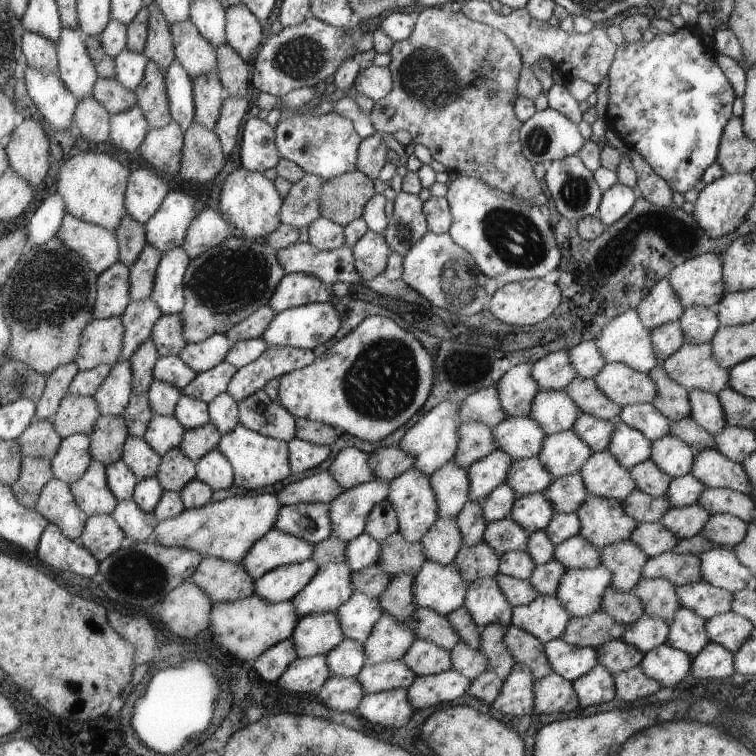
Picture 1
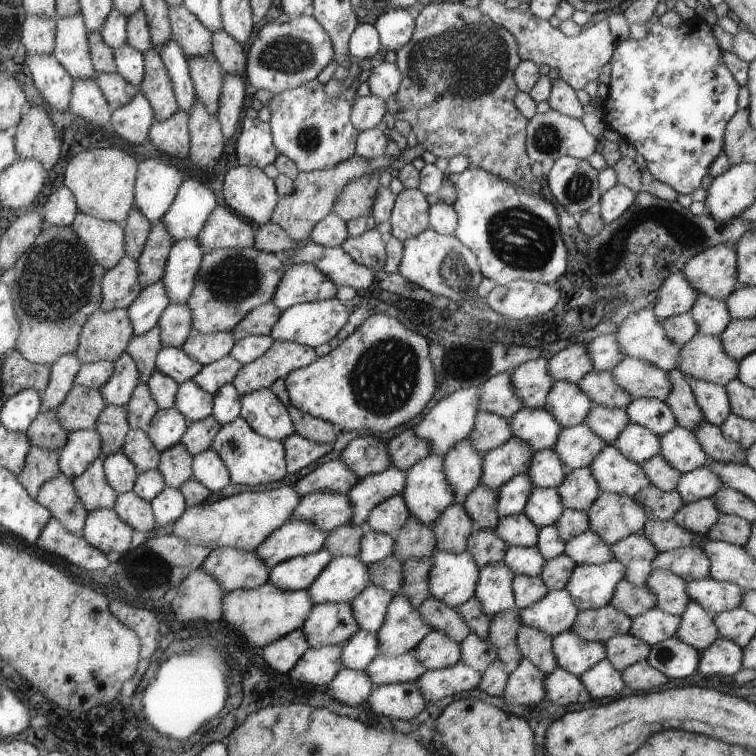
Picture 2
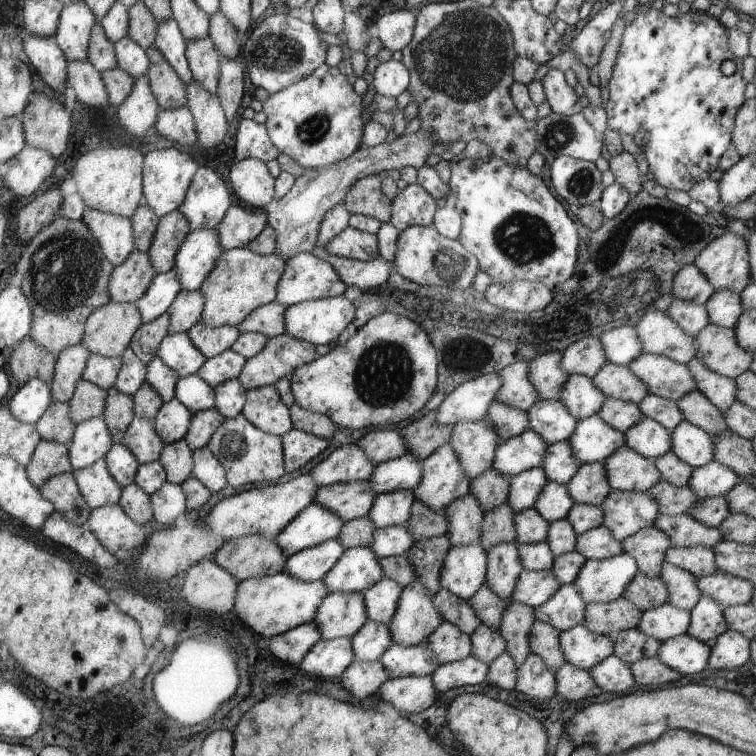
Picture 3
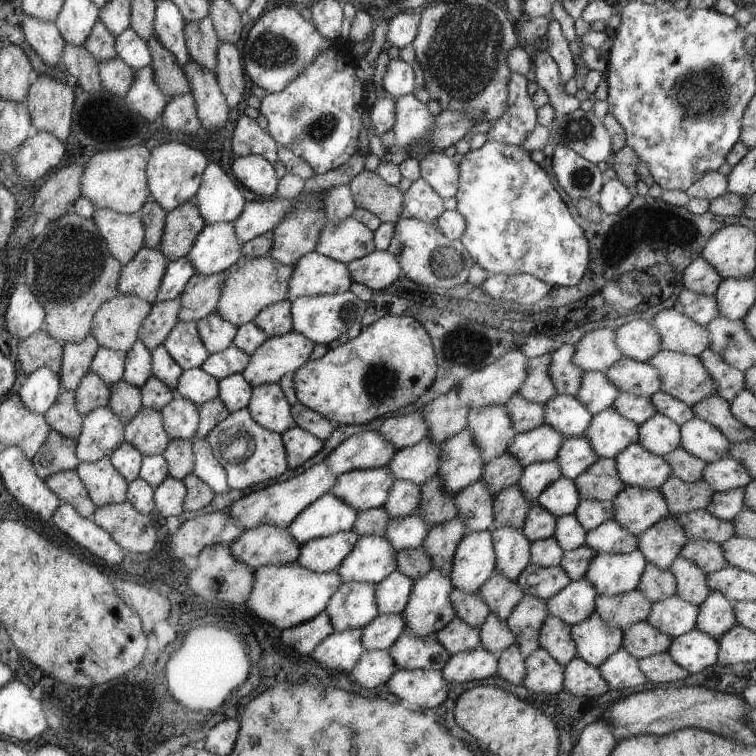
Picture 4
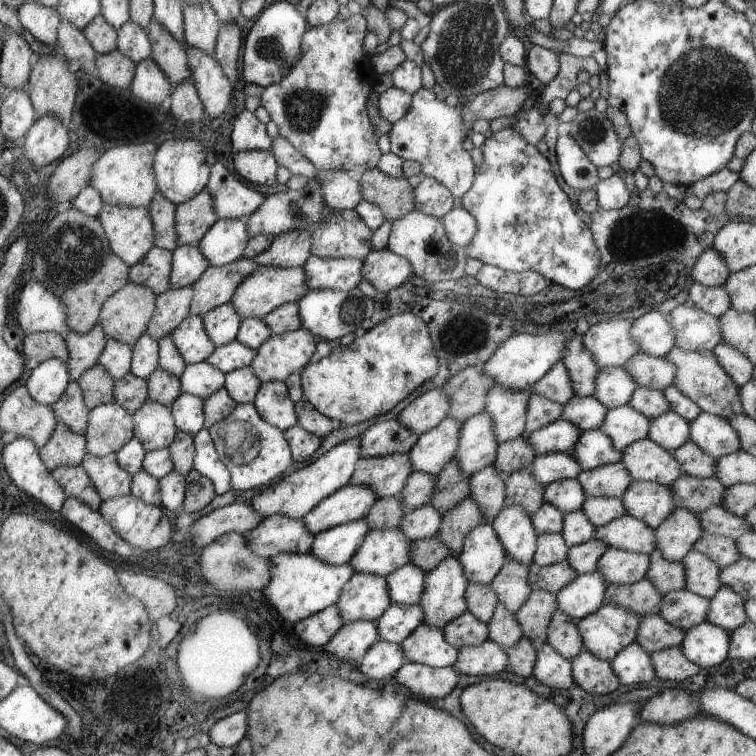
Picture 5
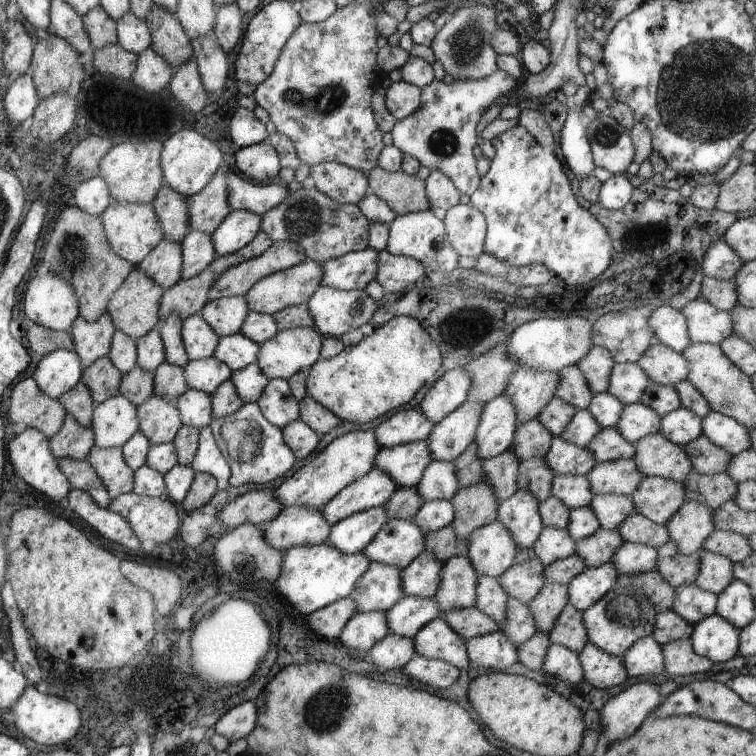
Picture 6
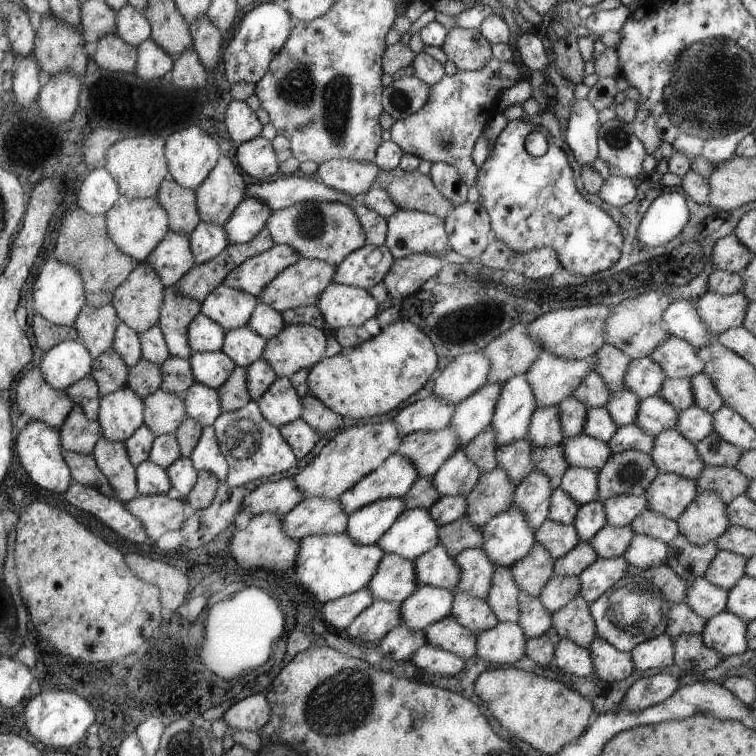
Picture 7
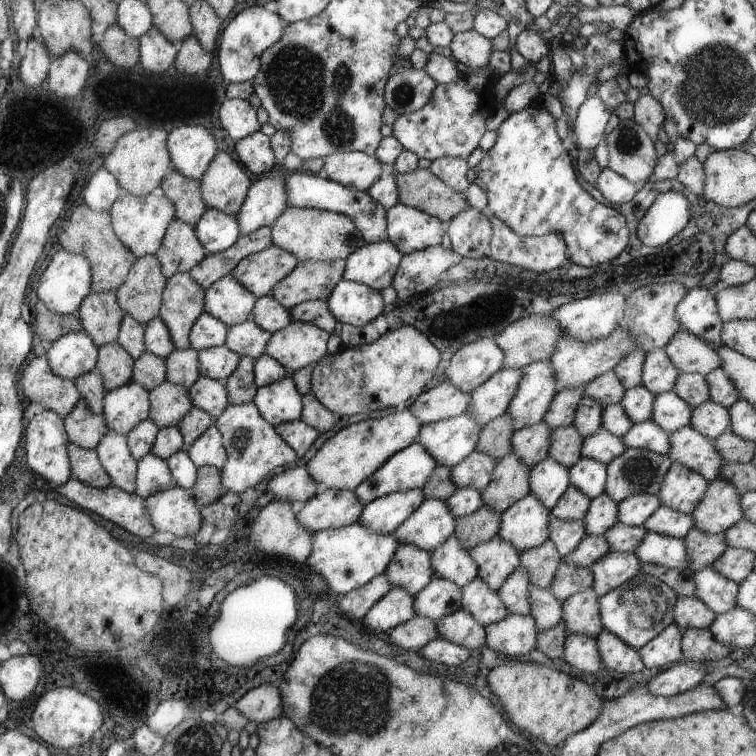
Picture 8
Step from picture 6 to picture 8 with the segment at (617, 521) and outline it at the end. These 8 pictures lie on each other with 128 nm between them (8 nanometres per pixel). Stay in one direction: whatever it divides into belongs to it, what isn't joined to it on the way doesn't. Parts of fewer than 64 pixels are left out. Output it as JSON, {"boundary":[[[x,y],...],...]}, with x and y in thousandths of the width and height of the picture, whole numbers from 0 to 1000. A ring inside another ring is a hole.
{"boundary":[[[844,652],[817,667],[817,690],[828,696],[852,693],[873,672],[873,659],[868,655]]]}

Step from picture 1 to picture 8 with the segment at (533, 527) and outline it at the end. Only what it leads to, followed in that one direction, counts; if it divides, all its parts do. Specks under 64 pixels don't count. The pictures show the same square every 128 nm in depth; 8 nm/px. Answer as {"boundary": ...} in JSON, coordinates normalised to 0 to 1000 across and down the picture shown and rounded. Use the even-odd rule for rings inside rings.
{"boundary":[[[767,604],[751,624],[755,627],[754,638],[759,646],[770,649],[778,659],[788,659],[799,651],[803,632],[803,614]]]}

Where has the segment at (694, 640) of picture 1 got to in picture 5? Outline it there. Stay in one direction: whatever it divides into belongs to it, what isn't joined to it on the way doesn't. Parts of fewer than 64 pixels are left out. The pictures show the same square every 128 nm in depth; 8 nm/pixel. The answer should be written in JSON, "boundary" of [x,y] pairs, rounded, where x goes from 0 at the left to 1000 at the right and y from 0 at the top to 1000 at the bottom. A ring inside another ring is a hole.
{"boundary":[[[954,775],[954,779],[939,791],[934,823],[940,823],[963,836],[974,833],[989,820],[984,796],[983,788],[974,786],[968,778]]]}

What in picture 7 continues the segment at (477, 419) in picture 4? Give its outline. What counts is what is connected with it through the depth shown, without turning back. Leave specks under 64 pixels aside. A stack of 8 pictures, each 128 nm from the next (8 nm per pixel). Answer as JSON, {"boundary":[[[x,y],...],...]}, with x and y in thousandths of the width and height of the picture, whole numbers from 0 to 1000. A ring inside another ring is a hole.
{"boundary":[[[730,466],[714,468],[696,492],[704,511],[704,524],[709,528],[709,540],[735,537],[755,524],[775,495],[783,493],[788,479],[788,468],[772,476],[749,476]]]}

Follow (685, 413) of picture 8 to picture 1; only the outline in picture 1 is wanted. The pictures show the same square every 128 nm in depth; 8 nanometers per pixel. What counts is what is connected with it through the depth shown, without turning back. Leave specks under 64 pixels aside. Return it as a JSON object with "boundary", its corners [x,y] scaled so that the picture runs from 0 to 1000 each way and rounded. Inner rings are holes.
{"boundary":[[[757,567],[725,575],[717,594],[709,604],[733,634],[765,626],[784,601],[780,590]]]}

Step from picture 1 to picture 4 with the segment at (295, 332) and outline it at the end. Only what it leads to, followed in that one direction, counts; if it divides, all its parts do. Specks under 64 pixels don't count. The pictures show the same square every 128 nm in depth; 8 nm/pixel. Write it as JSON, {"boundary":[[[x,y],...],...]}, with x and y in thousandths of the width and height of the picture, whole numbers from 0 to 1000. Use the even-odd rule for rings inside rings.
{"boundary":[[[464,385],[429,392],[398,392],[390,394],[386,401],[386,431],[394,442],[401,442],[418,455],[427,455],[430,459],[443,456],[446,447],[463,433],[476,429],[481,414],[485,413],[487,401],[479,399],[471,389]]]}

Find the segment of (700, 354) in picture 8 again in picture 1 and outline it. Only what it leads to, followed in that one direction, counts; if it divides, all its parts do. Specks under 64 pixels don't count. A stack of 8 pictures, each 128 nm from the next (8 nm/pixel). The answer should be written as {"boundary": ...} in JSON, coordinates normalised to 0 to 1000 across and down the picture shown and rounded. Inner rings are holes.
{"boundary":[[[763,496],[747,519],[763,532],[771,546],[788,550],[788,554],[820,558],[817,554],[824,544],[824,537],[803,526],[803,522],[783,499],[775,501]]]}

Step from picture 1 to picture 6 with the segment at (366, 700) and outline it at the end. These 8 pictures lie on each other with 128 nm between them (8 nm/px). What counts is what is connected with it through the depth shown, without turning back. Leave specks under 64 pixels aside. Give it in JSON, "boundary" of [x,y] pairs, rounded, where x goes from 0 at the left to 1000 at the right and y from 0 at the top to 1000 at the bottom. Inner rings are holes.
{"boundary":[[[552,865],[533,881],[532,889],[558,905],[583,913],[594,910],[606,899],[608,885],[598,878],[590,878],[586,873],[571,873]]]}

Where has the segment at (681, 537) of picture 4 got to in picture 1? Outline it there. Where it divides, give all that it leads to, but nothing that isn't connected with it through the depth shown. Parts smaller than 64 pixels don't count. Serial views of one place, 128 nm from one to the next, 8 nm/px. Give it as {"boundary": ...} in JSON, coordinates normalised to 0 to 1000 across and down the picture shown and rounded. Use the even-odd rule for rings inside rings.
{"boundary":[[[833,713],[795,726],[795,747],[810,757],[808,775],[819,783],[836,782],[844,774],[857,741],[852,728]]]}

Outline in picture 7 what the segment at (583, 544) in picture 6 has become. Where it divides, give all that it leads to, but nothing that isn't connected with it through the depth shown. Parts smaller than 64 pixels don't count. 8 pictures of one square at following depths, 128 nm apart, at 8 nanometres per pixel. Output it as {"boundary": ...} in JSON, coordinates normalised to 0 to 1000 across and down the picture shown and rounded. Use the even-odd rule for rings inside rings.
{"boundary":[[[802,692],[796,701],[792,701],[788,708],[778,714],[778,722],[783,728],[788,728],[791,739],[815,738],[831,728],[836,712],[841,708],[833,694],[815,698]]]}

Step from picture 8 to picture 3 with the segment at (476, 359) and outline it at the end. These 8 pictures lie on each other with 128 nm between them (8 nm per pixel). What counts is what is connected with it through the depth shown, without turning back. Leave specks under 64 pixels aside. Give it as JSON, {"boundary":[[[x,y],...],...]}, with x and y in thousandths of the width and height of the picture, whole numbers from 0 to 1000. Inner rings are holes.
{"boundary":[[[525,565],[492,569],[479,577],[470,589],[484,598],[484,603],[495,611],[496,618],[513,608],[529,606],[537,598],[532,574]]]}

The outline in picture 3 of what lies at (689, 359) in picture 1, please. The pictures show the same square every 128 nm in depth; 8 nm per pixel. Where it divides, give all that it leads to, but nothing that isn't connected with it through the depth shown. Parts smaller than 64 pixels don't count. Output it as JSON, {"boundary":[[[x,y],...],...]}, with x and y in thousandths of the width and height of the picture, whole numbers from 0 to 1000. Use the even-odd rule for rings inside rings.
{"boundary":[[[938,427],[918,447],[921,472],[952,496],[974,503],[988,493],[996,481],[997,466],[978,456],[968,434]]]}

